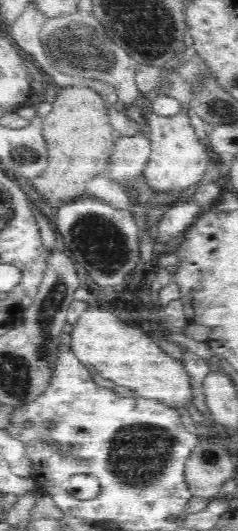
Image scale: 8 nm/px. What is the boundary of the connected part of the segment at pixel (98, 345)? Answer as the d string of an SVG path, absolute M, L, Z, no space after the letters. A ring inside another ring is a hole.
M88 308L80 314L77 322L73 322L70 336L70 348L79 363L93 368L93 372L116 385L130 388L134 392L133 396L157 400L174 409L186 409L191 404L192 379L185 366L167 355L141 328L127 326L107 310Z

